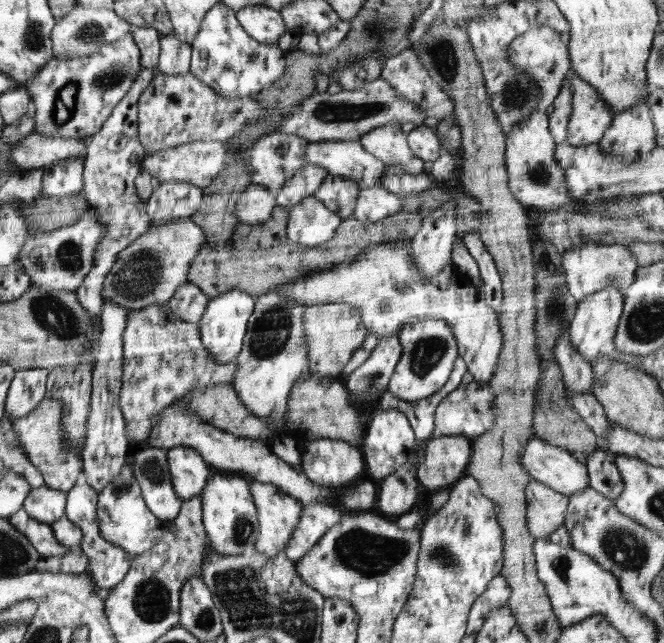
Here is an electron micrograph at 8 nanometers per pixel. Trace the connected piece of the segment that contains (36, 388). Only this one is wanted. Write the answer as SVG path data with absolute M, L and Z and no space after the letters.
M44 368L16 370L6 400L6 410L12 422L24 418L45 397L48 375Z

